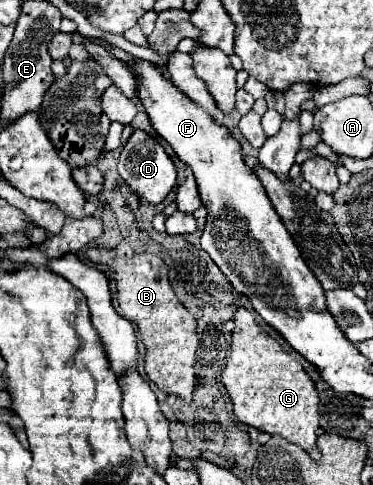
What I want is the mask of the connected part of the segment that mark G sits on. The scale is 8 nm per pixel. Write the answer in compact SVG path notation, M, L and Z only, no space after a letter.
M239 308L233 320L235 330L231 342L231 358L221 372L221 382L233 400L233 412L237 420L261 432L281 434L289 442L301 446L313 460L321 460L321 452L315 444L321 430L319 392L315 388L315 382L275 338L261 332L253 320L251 310Z

